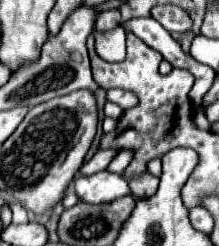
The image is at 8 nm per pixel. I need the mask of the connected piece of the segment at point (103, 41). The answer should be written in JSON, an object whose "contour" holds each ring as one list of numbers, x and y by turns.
{"contour":[[122,26,110,30,110,32,96,32,96,52,108,60,108,62,122,62,126,58,126,34]]}

